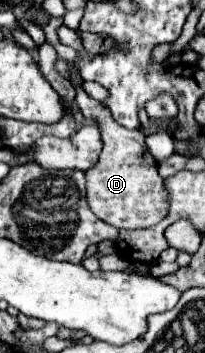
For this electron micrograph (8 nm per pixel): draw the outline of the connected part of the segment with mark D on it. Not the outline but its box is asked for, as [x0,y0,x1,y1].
[76,85,170,229]

